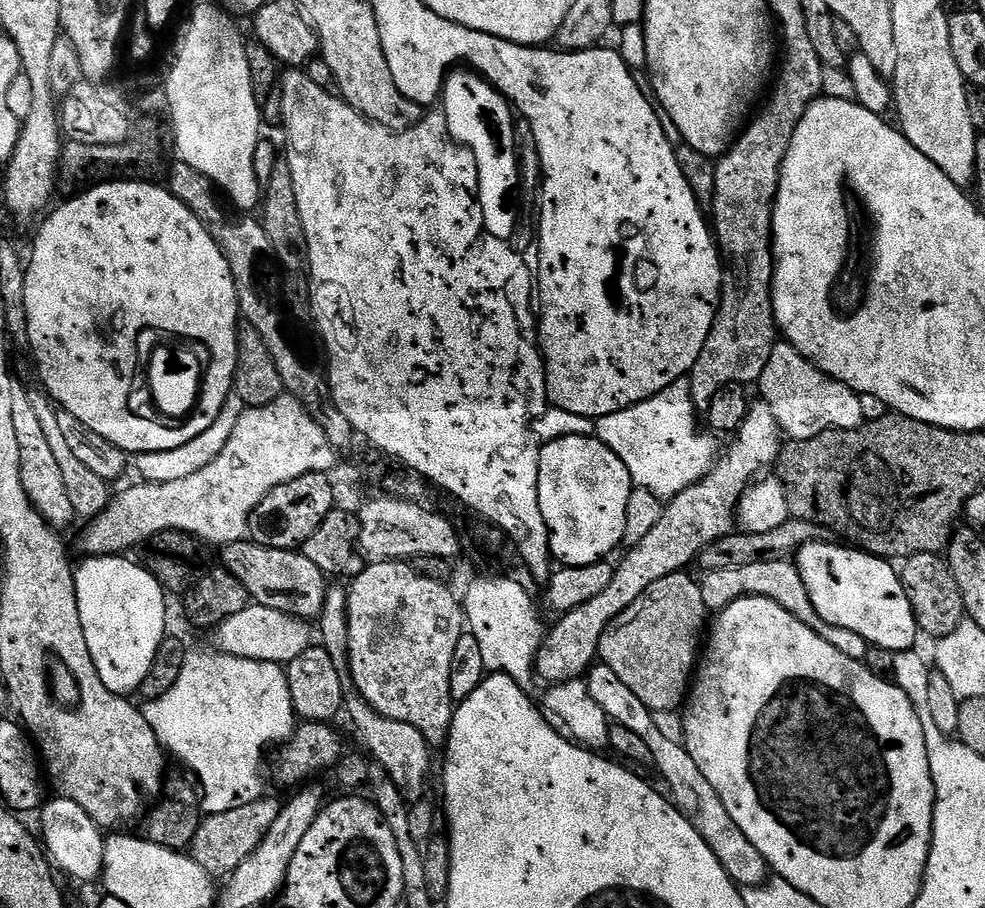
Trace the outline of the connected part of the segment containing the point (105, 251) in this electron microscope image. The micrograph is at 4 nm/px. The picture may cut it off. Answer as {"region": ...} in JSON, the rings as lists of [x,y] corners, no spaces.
{"region":[[[138,180],[101,182],[95,188],[87,189],[81,192],[80,195],[65,199],[63,202],[65,204],[61,208],[53,207],[47,213],[46,219],[48,221],[41,226],[40,233],[36,236],[36,245],[32,248],[32,261],[28,260],[26,264],[25,308],[26,318],[28,319],[28,344],[30,345],[30,349],[32,348],[33,358],[36,359],[36,368],[40,371],[40,380],[44,383],[42,385],[43,391],[61,409],[74,414],[74,417],[78,418],[78,421],[82,422],[86,428],[89,428],[95,434],[101,435],[106,442],[112,443],[114,447],[120,448],[124,453],[139,454],[142,452],[157,452],[158,450],[174,450],[178,446],[186,446],[186,442],[190,442],[190,438],[198,438],[198,434],[202,434],[202,430],[210,430],[210,426],[214,426],[214,418],[218,418],[218,414],[222,414],[222,406],[229,394],[233,392],[233,380],[239,362],[239,334],[237,329],[242,323],[240,299],[236,293],[236,283],[232,277],[228,260],[224,256],[224,251],[216,245],[216,239],[208,233],[203,222],[175,194],[169,192],[167,187],[161,186],[156,182],[141,182]]]}

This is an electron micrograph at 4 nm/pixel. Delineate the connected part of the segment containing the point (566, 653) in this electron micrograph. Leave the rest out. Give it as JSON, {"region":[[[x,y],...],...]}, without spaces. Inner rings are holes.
{"region":[[[753,403],[733,440],[736,441],[725,452],[723,449],[712,469],[697,484],[682,490],[682,494],[665,503],[662,518],[658,518],[654,530],[650,530],[642,542],[631,545],[628,553],[621,558],[620,565],[617,563],[613,567],[610,586],[606,586],[602,594],[590,598],[590,602],[563,613],[557,619],[560,621],[547,629],[534,665],[535,675],[539,679],[541,676],[545,685],[555,686],[581,679],[597,663],[600,639],[606,626],[610,626],[622,610],[634,606],[634,602],[638,602],[638,598],[642,598],[654,582],[662,582],[662,578],[670,574],[685,571],[689,567],[687,564],[699,558],[710,542],[726,538],[737,527],[740,499],[763,468],[770,467],[772,463],[775,465],[781,459],[782,433],[774,418],[774,410],[770,410],[766,403]]]}

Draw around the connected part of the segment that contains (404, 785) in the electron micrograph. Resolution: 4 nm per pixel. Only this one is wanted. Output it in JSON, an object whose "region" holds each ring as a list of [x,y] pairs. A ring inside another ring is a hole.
{"region":[[[352,690],[345,695],[344,708],[346,716],[352,719],[352,728],[356,731],[356,740],[373,756],[375,763],[398,786],[398,790],[405,800],[415,802],[424,796],[424,787],[428,784],[428,771],[432,768],[433,749],[426,742],[426,738],[414,726],[406,722],[394,722],[387,720],[378,710],[374,710],[365,700],[360,697],[359,692]]]}

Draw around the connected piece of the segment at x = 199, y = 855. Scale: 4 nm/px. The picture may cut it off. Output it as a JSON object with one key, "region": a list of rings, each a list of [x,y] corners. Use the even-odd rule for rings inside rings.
{"region":[[[261,798],[246,806],[238,806],[238,810],[226,810],[226,814],[213,816],[205,815],[201,819],[192,839],[190,855],[198,862],[198,866],[202,866],[202,870],[208,872],[209,876],[227,877],[234,870],[238,870],[238,866],[242,866],[242,862],[246,862],[246,858],[250,858],[254,850],[258,850],[270,826],[274,826],[274,818],[278,818],[282,807],[281,801],[268,799]]]}

